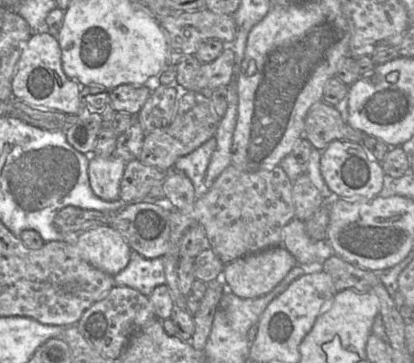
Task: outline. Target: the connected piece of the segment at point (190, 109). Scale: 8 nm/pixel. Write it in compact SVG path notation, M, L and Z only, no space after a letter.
M182 91L172 122L145 135L139 161L161 170L177 169L175 164L179 158L190 154L210 138L216 138L219 119L208 92Z

